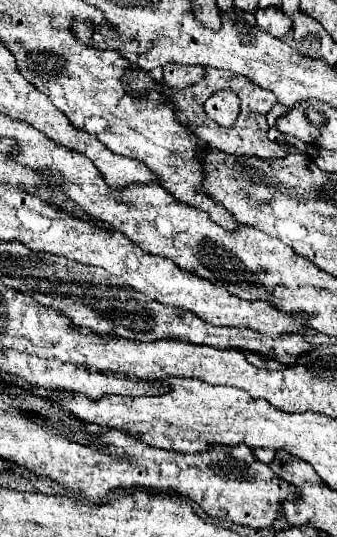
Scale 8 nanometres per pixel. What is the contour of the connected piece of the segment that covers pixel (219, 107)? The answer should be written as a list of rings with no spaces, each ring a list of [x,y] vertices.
[[[217,91],[205,101],[205,111],[211,119],[215,119],[221,125],[235,123],[239,115],[239,99],[231,91]]]

